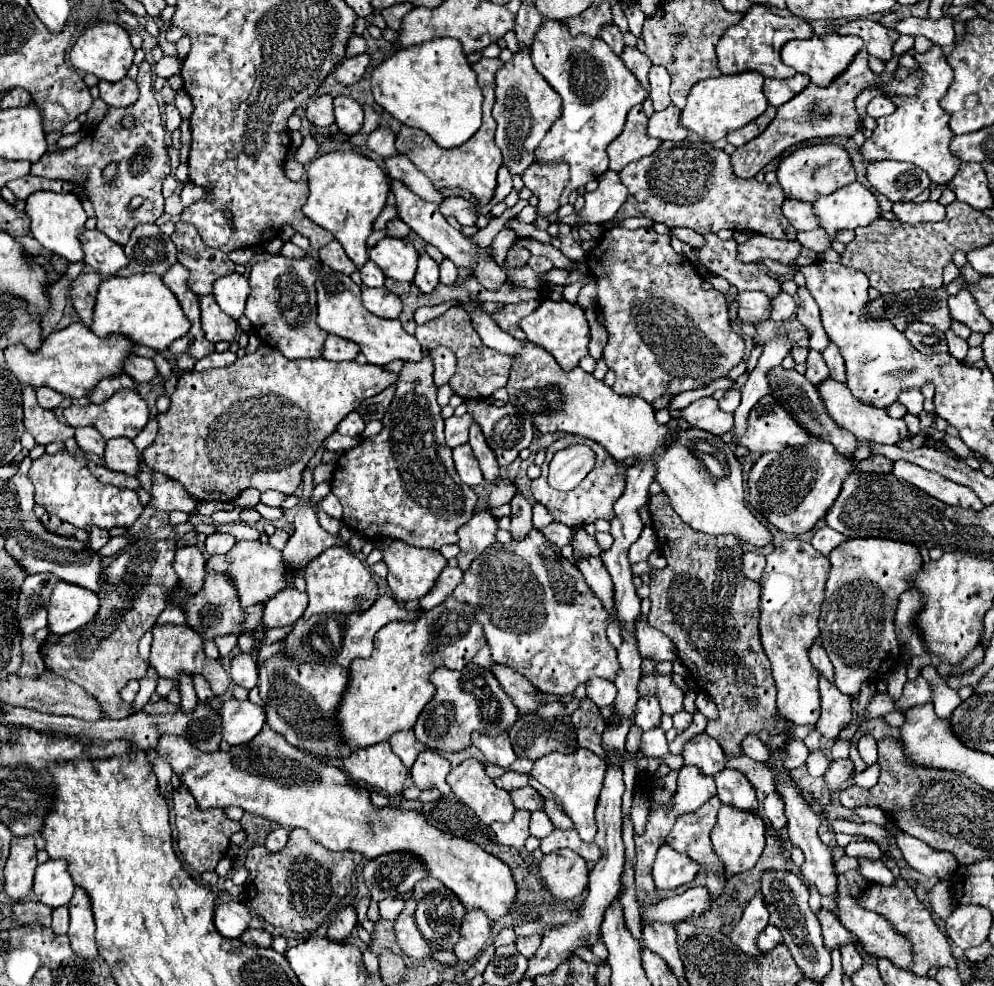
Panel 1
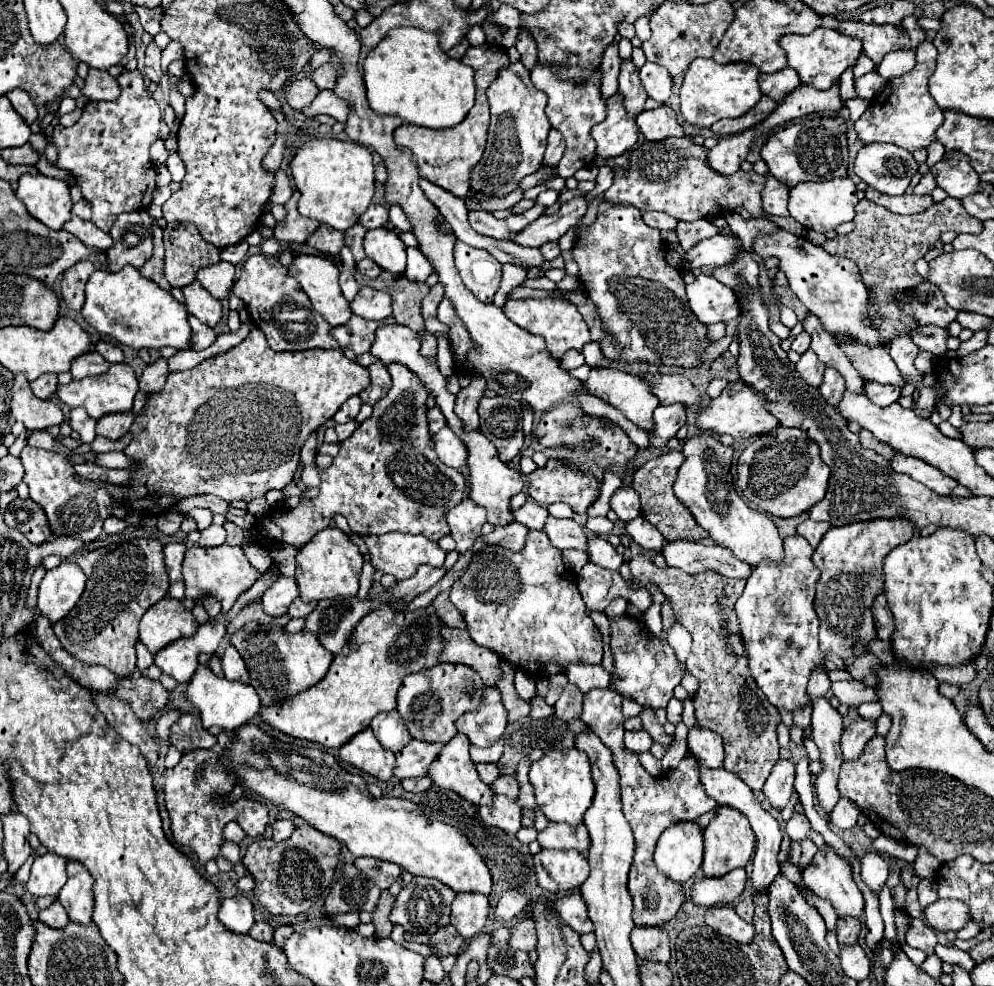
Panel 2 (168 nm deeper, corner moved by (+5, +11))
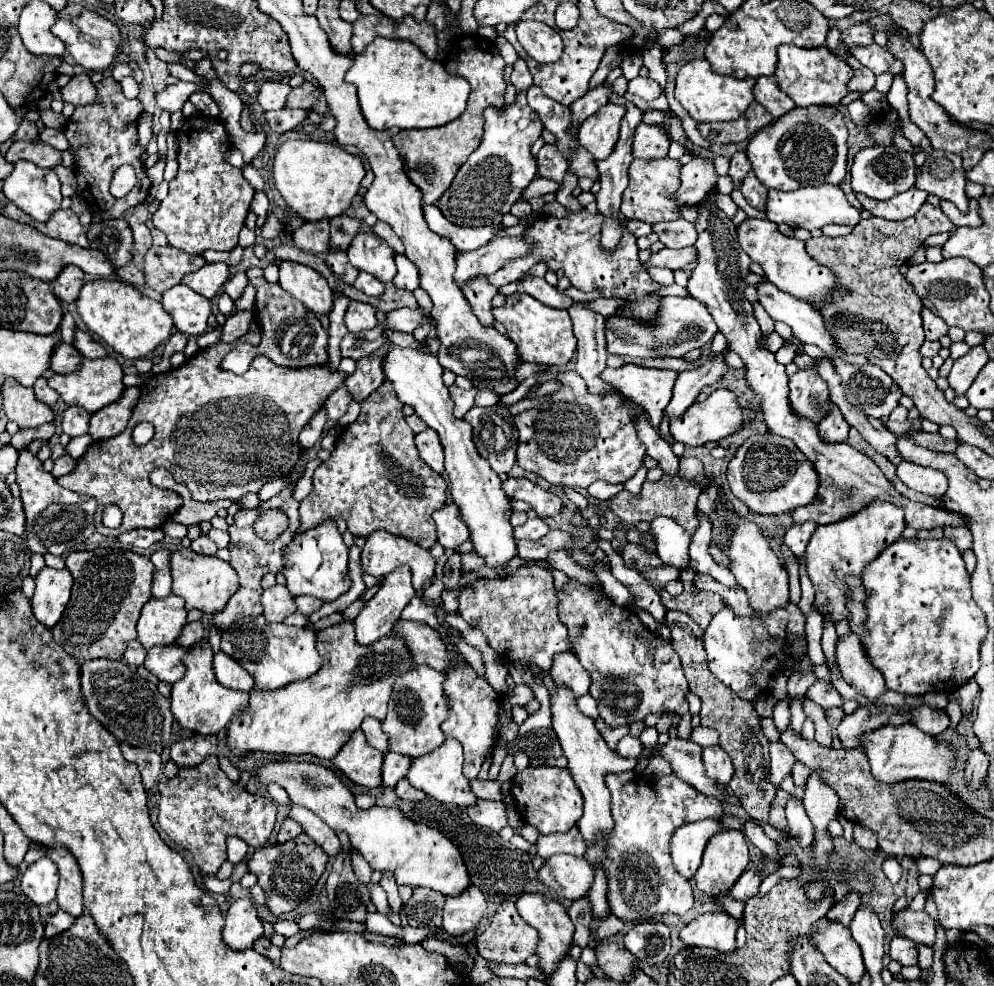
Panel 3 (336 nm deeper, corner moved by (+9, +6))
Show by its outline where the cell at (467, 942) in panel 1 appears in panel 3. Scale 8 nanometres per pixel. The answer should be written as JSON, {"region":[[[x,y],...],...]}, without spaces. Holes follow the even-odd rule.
{"region":[[[473,883],[459,895],[447,897],[443,909],[443,929],[449,935],[465,935],[469,929],[475,929],[485,915],[487,901],[485,895]]]}

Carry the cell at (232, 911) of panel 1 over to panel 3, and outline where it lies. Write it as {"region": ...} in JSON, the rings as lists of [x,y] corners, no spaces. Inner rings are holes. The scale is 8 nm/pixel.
{"region":[[[237,899],[225,913],[223,943],[233,951],[251,949],[263,935],[263,923],[257,917],[257,909],[251,899]]]}

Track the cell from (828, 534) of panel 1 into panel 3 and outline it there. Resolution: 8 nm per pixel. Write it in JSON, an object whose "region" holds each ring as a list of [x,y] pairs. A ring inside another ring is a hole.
{"region":[[[807,521],[803,525],[793,525],[785,531],[785,545],[797,555],[797,557],[803,557],[805,555],[805,547],[813,535],[813,531],[817,529],[817,523],[813,521]]]}

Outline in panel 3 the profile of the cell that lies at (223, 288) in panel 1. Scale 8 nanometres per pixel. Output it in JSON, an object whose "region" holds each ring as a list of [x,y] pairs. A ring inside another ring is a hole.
{"region":[[[205,263],[199,271],[187,273],[181,283],[191,287],[195,293],[213,299],[221,287],[225,285],[229,273],[227,273],[227,265],[225,263]]]}

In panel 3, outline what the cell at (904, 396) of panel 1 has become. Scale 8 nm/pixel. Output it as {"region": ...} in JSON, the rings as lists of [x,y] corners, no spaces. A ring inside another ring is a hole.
{"region":[[[761,281],[761,283],[757,285],[757,297],[759,297],[759,303],[765,307],[765,311],[769,313],[769,317],[771,317],[773,321],[783,321],[783,323],[787,323],[787,325],[791,327],[793,335],[795,335],[801,343],[813,343],[813,345],[821,347],[827,355],[837,355],[837,357],[841,357],[841,359],[845,359],[845,361],[849,361],[849,363],[857,363],[857,365],[867,363],[867,359],[865,359],[863,355],[845,355],[845,353],[835,345],[833,337],[827,333],[827,329],[825,329],[825,325],[823,325],[823,315],[821,315],[813,305],[809,305],[807,301],[799,301],[797,297],[791,297],[789,293],[783,293],[783,291],[777,289],[775,285],[771,285],[771,281]]]}

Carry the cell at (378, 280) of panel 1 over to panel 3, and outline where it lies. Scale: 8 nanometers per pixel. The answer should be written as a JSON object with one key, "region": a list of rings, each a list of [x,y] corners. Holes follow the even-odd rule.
{"region":[[[359,273],[353,285],[355,285],[355,289],[359,289],[365,295],[371,295],[371,297],[379,297],[385,291],[385,285],[379,279],[375,279],[373,275],[369,275],[369,273]]]}

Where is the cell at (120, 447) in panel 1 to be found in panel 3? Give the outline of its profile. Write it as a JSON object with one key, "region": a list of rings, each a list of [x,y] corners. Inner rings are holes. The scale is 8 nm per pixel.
{"region":[[[127,387],[117,403],[111,403],[105,409],[95,411],[89,419],[89,435],[93,439],[109,439],[125,431],[137,399],[139,387]]]}

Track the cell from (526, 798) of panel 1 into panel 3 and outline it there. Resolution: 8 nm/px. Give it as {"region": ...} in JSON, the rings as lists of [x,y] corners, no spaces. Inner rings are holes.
{"region":[[[469,781],[473,793],[477,799],[491,799],[491,801],[501,801],[501,781]]]}

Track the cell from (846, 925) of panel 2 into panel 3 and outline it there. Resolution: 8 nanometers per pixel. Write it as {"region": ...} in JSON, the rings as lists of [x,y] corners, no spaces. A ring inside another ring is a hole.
{"region":[[[849,891],[849,893],[843,895],[839,901],[835,901],[835,905],[833,905],[833,907],[829,909],[829,913],[827,913],[827,919],[839,921],[839,923],[843,923],[843,925],[849,925],[859,905],[861,905],[859,893]]]}

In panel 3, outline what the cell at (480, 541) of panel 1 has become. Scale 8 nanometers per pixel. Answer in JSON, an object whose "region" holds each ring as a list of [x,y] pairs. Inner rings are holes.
{"region":[[[445,503],[433,513],[437,525],[437,541],[447,549],[457,549],[463,541],[469,539],[467,525],[459,519],[459,509],[453,503]]]}

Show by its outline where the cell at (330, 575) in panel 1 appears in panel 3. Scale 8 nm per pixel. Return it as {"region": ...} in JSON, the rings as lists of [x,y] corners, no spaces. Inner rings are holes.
{"region":[[[325,519],[323,523],[297,533],[283,551],[283,575],[287,579],[287,589],[293,597],[297,595],[313,595],[321,601],[333,601],[343,595],[351,587],[351,579],[347,575],[347,555],[349,549],[345,547],[341,533],[333,519]]]}

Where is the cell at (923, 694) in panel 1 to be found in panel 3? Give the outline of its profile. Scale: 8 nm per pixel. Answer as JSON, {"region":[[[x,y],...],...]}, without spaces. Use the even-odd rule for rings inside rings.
{"region":[[[817,679],[805,693],[805,699],[811,699],[815,703],[819,703],[821,707],[829,709],[829,707],[841,707],[843,705],[843,699],[839,697],[839,693],[835,691],[835,687],[827,681],[821,681]]]}

